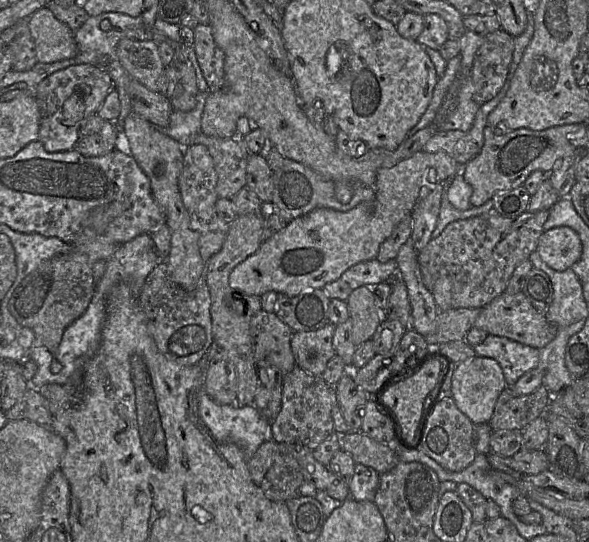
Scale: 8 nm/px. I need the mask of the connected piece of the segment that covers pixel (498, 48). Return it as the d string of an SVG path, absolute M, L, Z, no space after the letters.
M502 28L491 32L476 52L471 78L473 99L480 105L493 99L503 87L513 59L514 37Z

